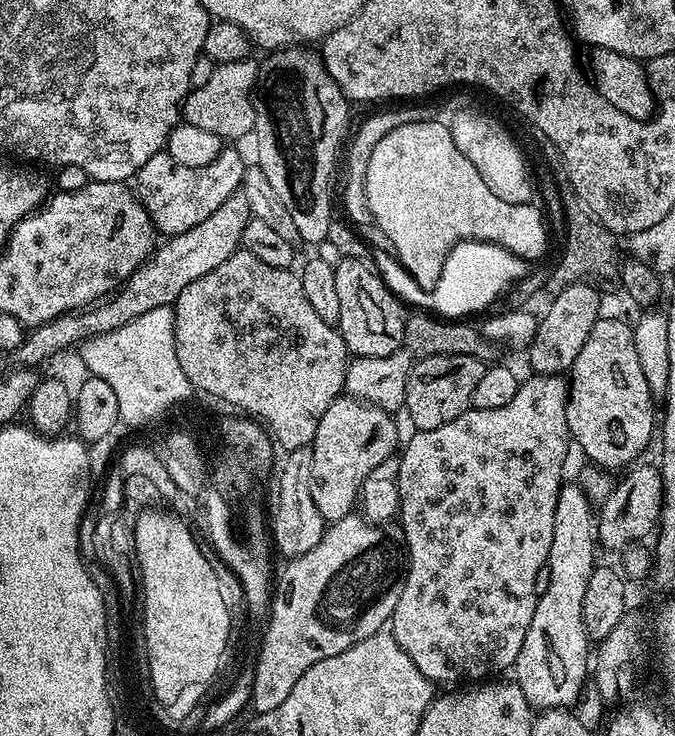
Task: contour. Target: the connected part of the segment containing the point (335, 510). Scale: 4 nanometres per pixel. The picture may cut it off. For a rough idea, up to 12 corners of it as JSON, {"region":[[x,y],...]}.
{"region":[[341,394],[306,476],[324,521],[349,515],[397,451],[395,419]]}

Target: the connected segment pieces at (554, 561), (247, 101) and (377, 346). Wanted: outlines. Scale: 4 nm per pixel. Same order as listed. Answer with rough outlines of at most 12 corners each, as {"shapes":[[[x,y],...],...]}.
{"shapes":[[[560,485],[554,542],[514,681],[536,710],[590,680],[582,622],[598,567],[588,496]],[[253,59],[217,65],[181,103],[222,140],[255,129]],[[371,263],[334,274],[338,327],[353,357],[394,354],[405,305]]]}

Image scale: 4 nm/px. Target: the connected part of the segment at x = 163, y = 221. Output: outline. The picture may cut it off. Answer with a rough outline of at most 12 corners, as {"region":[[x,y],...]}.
{"region":[[228,147],[210,166],[161,150],[136,173],[157,233],[177,236],[237,193],[246,161]]}

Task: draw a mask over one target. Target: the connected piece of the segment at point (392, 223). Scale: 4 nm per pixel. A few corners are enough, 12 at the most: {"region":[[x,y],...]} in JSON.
{"region":[[432,121],[370,154],[366,198],[396,259],[435,289],[460,241],[527,262],[535,203],[502,202]]}

